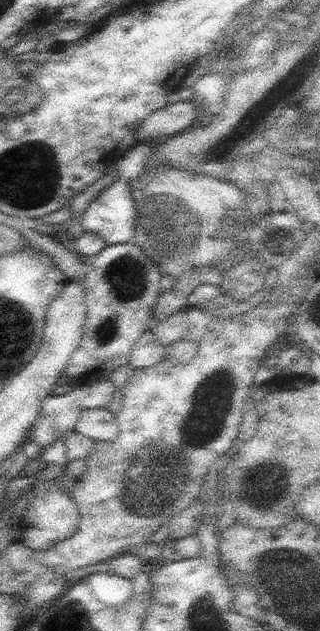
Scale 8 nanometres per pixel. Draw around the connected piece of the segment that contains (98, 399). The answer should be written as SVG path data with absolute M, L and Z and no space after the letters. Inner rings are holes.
M99 379L95 383L87 383L87 385L77 387L61 395L48 395L43 400L39 417L33 426L33 432L31 432L30 440L41 446L42 450L51 448L67 430L72 430L76 427L76 417L81 414L82 410L88 408L107 408L115 400L114 394L115 386L111 379Z

